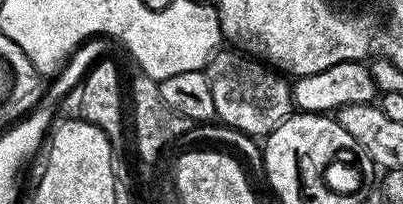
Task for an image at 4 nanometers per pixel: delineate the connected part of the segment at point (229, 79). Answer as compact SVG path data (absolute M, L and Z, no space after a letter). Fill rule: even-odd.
M223 47L208 61L205 72L209 88L213 90L215 117L239 133L248 133L259 139L266 138L268 133L273 132L293 112L292 82L262 60L249 57L231 47Z

